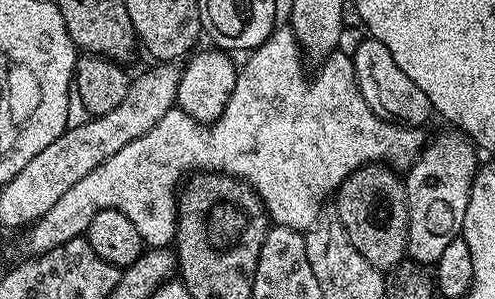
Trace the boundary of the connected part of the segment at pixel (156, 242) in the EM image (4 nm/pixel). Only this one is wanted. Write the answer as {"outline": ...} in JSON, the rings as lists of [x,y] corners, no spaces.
{"outline":[[[277,27],[271,33],[270,39],[265,44],[259,46],[250,54],[251,57],[238,70],[235,78],[235,86],[233,87],[233,95],[229,99],[229,103],[225,107],[225,111],[219,116],[216,121],[210,124],[193,119],[189,115],[185,115],[185,111],[181,108],[170,109],[165,111],[165,115],[161,115],[161,119],[157,119],[157,123],[153,127],[149,127],[149,131],[145,131],[145,135],[141,135],[137,139],[133,139],[133,143],[125,143],[125,147],[121,147],[121,151],[117,151],[117,155],[109,155],[109,159],[105,159],[105,163],[101,163],[101,167],[93,167],[93,171],[89,171],[89,175],[85,175],[85,179],[81,179],[77,183],[73,183],[73,187],[69,187],[69,191],[65,191],[65,195],[61,195],[61,199],[57,199],[57,203],[53,203],[53,207],[49,207],[49,211],[45,211],[45,215],[39,218],[26,230],[27,245],[32,250],[32,254],[38,255],[45,253],[47,250],[57,247],[61,243],[69,243],[69,239],[77,239],[84,236],[89,227],[89,223],[93,223],[93,215],[97,215],[101,211],[121,211],[121,215],[125,215],[125,219],[130,219],[133,227],[137,227],[137,231],[141,231],[141,239],[144,246],[152,249],[161,249],[170,246],[175,239],[175,228],[179,222],[179,202],[177,194],[181,189],[181,182],[188,175],[196,173],[225,173],[229,177],[235,177],[239,181],[244,181],[247,185],[252,185],[255,188],[255,194],[263,200],[263,205],[267,208],[267,216],[274,224],[284,225],[290,229],[306,231],[312,229],[317,223],[319,214],[322,213],[325,202],[338,190],[339,184],[343,182],[349,174],[357,171],[366,165],[385,164],[392,167],[409,167],[419,154],[423,152],[425,144],[424,130],[419,127],[410,125],[400,125],[394,121],[387,121],[383,117],[377,116],[369,107],[369,103],[365,103],[365,99],[361,95],[361,91],[357,87],[357,75],[355,74],[355,63],[350,52],[336,51],[326,58],[318,66],[319,69],[312,77],[307,77],[307,73],[303,70],[303,61],[305,62],[305,53],[301,48],[299,40],[295,38],[295,32],[290,27]]]}

